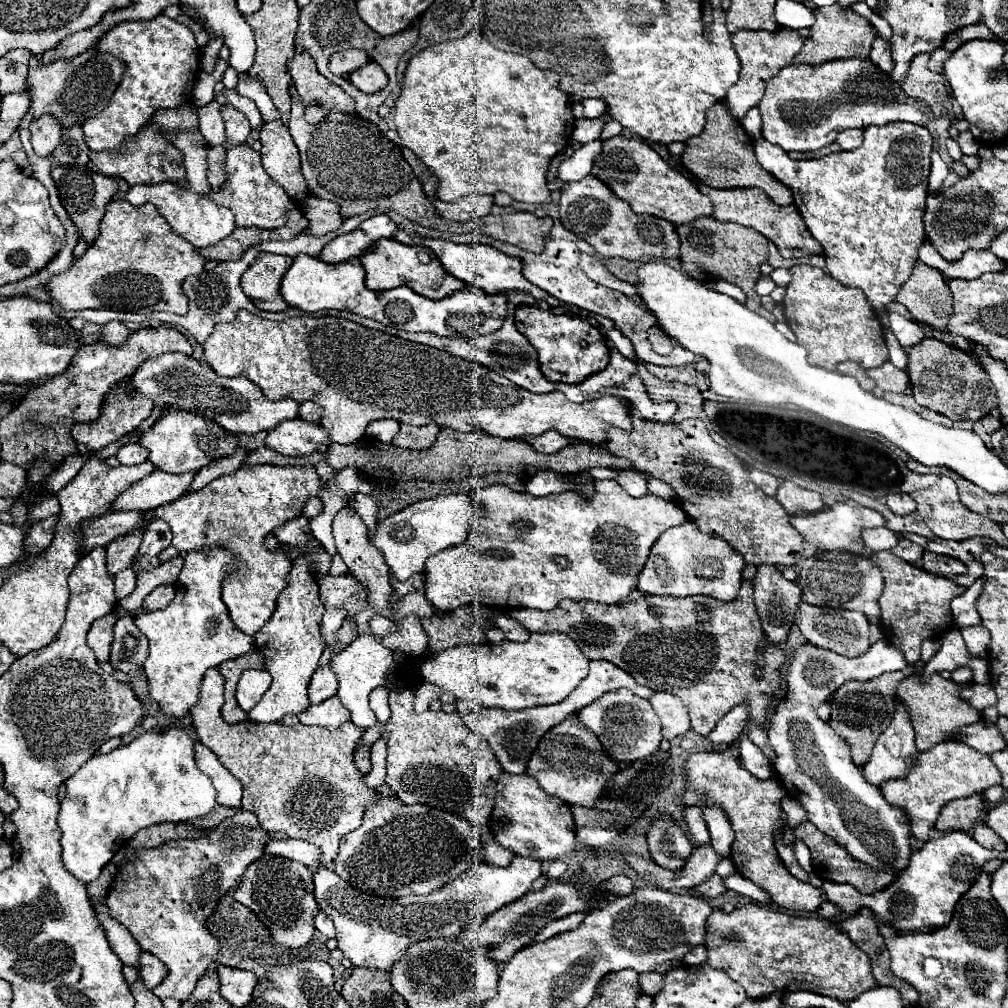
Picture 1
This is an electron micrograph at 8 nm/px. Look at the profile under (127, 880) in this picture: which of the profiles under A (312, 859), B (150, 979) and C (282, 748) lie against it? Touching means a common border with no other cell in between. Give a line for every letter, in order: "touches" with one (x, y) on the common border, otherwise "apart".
A: touches (271, 840)
B: touches (162, 962)
C: touches (260, 825)

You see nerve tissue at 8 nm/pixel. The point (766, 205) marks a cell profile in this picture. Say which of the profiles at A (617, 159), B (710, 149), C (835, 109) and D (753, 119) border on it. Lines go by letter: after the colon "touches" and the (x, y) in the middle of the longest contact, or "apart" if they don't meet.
A: touches (685, 175)
B: touches (731, 187)
C: apart
D: apart

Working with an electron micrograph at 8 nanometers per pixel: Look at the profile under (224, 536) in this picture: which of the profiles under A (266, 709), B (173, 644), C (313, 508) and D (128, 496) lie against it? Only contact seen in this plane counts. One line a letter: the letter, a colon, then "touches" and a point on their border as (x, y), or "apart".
A: touches (276, 599)
B: touches (224, 581)
C: touches (306, 501)
D: touches (171, 501)

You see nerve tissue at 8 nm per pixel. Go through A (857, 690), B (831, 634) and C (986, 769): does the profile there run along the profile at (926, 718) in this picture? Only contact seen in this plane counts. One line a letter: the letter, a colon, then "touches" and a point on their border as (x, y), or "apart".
A: touches (899, 684)
B: apart
C: touches (936, 743)

